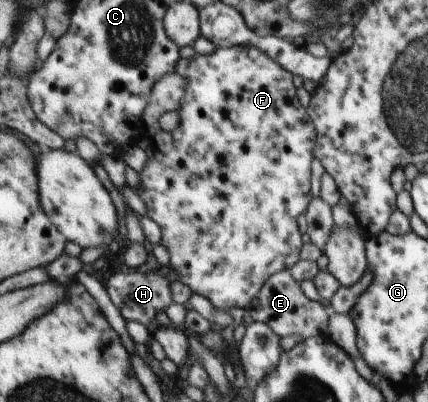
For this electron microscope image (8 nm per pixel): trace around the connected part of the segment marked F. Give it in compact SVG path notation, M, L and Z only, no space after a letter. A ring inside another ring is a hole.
M240 45L233 46L230 48L222 48L219 49L211 55L208 56L200 56L196 54L192 59L189 60L189 66L186 70L187 85L186 85L186 94L183 100L183 105L178 114L180 114L180 123L178 127L171 132L161 131L158 132L155 136L149 137L150 139L150 148L153 150L153 158L150 160L146 160L143 170L141 171L141 175L143 181L141 182L141 186L136 189L138 190L138 196L142 198L144 204L146 205L147 214L152 219L155 220L162 228L163 228L163 244L168 250L168 254L170 256L170 260L168 262L168 268L170 268L170 275L173 275L175 272L178 273L178 280L183 284L187 284L190 286L192 292L202 295L206 299L212 302L213 306L216 309L224 309L228 310L228 308L238 308L242 309L247 308L248 305L252 304L252 302L257 298L258 293L261 292L266 282L269 281L270 277L273 277L275 274L281 273L282 271L291 271L294 266L298 264L298 260L300 260L300 252L302 252L302 246L304 246L304 240L302 240L302 232L300 232L300 228L298 228L298 216L300 214L304 214L306 210L308 210L308 206L310 206L310 188L312 188L312 150L317 148L316 144L316 127L312 128L312 117L310 116L307 108L301 103L301 99L299 98L298 88L295 85L294 78L295 76L289 70L286 70L285 67L281 65L281 63L276 62L273 58L270 58L265 52L262 52L259 48L251 47L250 45Z

